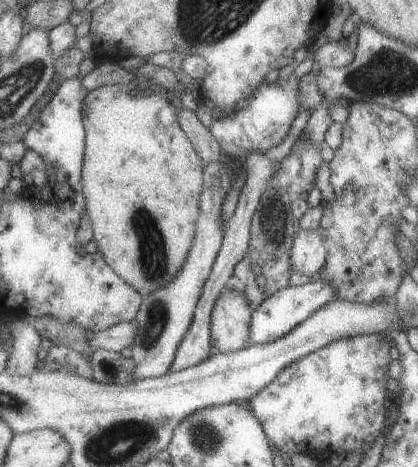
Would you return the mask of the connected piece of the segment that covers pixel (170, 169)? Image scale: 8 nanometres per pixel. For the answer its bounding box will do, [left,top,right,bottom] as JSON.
[84,85,208,299]

